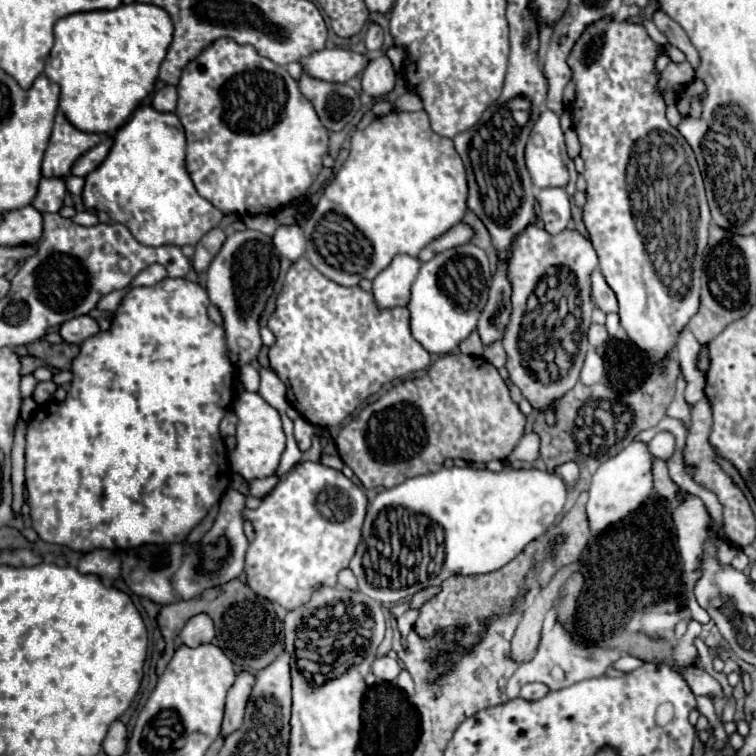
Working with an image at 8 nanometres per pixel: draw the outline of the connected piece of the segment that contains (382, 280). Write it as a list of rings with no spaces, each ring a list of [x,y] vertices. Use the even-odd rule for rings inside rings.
[[[400,254],[392,264],[372,280],[372,296],[378,308],[406,306],[410,288],[418,276],[420,260]]]

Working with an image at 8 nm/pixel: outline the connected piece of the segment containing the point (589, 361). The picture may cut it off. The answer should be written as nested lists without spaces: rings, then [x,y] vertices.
[[[588,350],[586,360],[584,360],[584,366],[582,366],[580,380],[584,384],[594,384],[598,380],[604,380],[604,376],[606,376],[606,370],[604,370],[602,356],[598,356],[596,350]]]

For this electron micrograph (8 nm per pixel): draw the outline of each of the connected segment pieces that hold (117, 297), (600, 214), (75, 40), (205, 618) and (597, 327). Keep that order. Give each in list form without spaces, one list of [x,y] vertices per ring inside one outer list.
[[[124,288],[124,290],[120,290],[120,292],[110,292],[108,296],[104,296],[104,298],[98,302],[98,308],[100,308],[100,310],[114,312],[114,310],[120,306],[122,298],[126,296],[126,292],[128,292],[128,288]]]
[[[604,18],[604,20],[598,20],[596,24],[586,28],[582,38],[574,46],[574,50],[568,58],[568,64],[574,72],[572,80],[576,82],[576,100],[574,100],[574,106],[572,106],[572,122],[574,122],[574,130],[578,132],[578,138],[580,138],[580,144],[582,144],[580,156],[586,162],[584,178],[588,182],[588,190],[586,190],[588,192],[588,202],[584,206],[584,224],[586,224],[590,240],[596,248],[602,274],[606,276],[606,282],[610,284],[610,288],[616,292],[616,298],[618,298],[618,304],[620,304],[620,322],[622,322],[626,334],[636,342],[638,348],[652,350],[656,354],[656,358],[664,358],[674,350],[680,330],[688,324],[690,316],[694,316],[698,312],[698,306],[700,306],[700,266],[702,266],[702,252],[708,244],[710,210],[708,210],[708,204],[706,204],[704,182],[702,182],[702,174],[698,170],[694,152],[688,146],[688,142],[680,136],[680,132],[674,126],[668,124],[666,114],[664,114],[666,104],[664,104],[664,98],[660,96],[660,92],[656,88],[658,74],[654,72],[658,50],[660,50],[660,46],[646,34],[642,24],[614,22],[612,18]]]
[[[132,2],[118,6],[116,10],[94,10],[78,12],[60,18],[54,26],[54,48],[46,60],[46,78],[60,86],[60,110],[76,128],[82,132],[96,132],[110,136],[114,134],[140,102],[154,90],[158,68],[172,44],[172,20],[168,12],[154,4]]]
[[[198,614],[186,622],[180,632],[180,640],[188,648],[196,648],[200,644],[208,644],[214,638],[214,624],[208,614]]]
[[[592,324],[590,330],[588,330],[588,342],[590,342],[594,348],[598,348],[598,346],[602,346],[606,340],[608,340],[606,326],[604,326],[604,324]]]

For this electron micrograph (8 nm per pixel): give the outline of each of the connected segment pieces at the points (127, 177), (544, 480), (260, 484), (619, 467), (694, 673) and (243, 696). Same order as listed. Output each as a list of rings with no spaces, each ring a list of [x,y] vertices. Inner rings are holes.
[[[152,106],[138,108],[132,118],[116,132],[114,144],[106,160],[86,176],[86,186],[82,192],[84,206],[92,210],[104,210],[114,222],[124,224],[132,236],[146,246],[194,246],[208,230],[216,228],[224,214],[214,208],[206,198],[202,198],[186,170],[186,136],[176,114],[158,112]]]
[[[440,468],[436,474],[414,476],[404,480],[402,484],[382,490],[374,502],[368,506],[366,514],[366,528],[372,528],[376,516],[388,508],[388,504],[400,504],[410,512],[424,512],[432,522],[444,528],[444,566],[442,572],[434,578],[434,584],[444,582],[452,574],[488,574],[500,570],[508,564],[514,556],[522,552],[522,548],[542,536],[562,512],[566,502],[566,486],[564,480],[556,474],[542,472],[542,470],[514,470],[506,468],[504,472],[490,472],[490,470],[476,470],[476,468]]]
[[[275,474],[263,479],[253,480],[248,494],[257,498],[262,498],[278,484],[279,480],[280,478]]]
[[[634,440],[630,446],[626,446],[616,456],[608,458],[592,476],[590,484],[590,498],[588,498],[588,518],[590,528],[600,532],[606,530],[610,524],[616,524],[624,520],[630,512],[634,512],[652,492],[654,488],[654,476],[652,476],[652,460],[654,456],[648,450],[646,442]]]
[[[668,660],[668,664],[682,672],[682,676],[686,678],[688,686],[692,688],[692,692],[696,696],[710,696],[710,698],[722,698],[724,696],[722,686],[706,670],[702,670],[702,668],[678,668],[670,660]]]
[[[242,670],[236,676],[234,686],[228,692],[228,700],[226,700],[226,712],[224,712],[224,722],[222,722],[222,738],[228,738],[232,732],[236,732],[236,728],[240,728],[240,724],[244,722],[244,708],[246,702],[250,698],[254,686],[254,676],[248,670]]]

